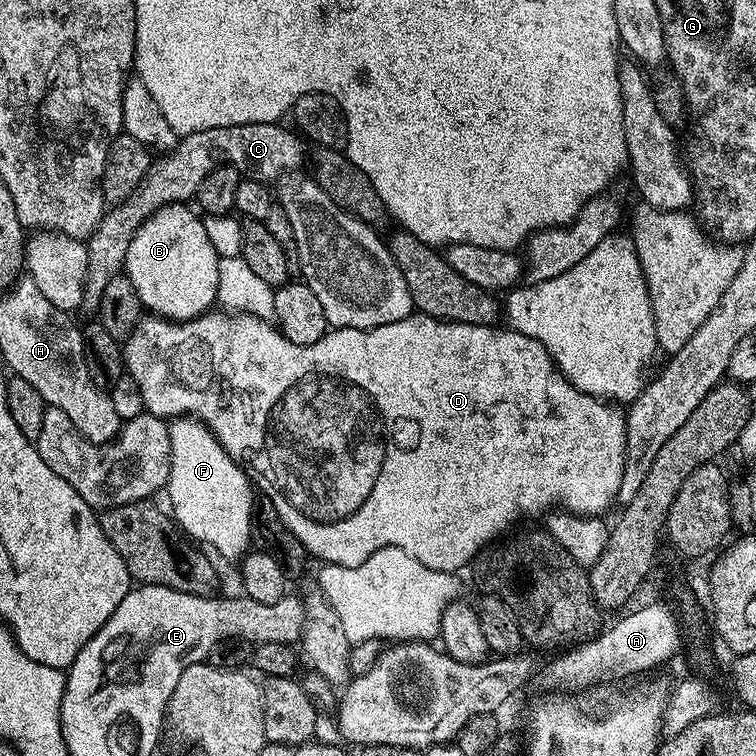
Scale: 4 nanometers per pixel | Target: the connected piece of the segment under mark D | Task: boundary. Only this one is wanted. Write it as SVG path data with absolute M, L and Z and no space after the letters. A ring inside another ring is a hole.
M209 310L203 316L183 322L165 320L155 314L141 319L139 326L129 334L128 339L123 341L122 344L124 366L127 375L132 376L134 382L138 382L138 390L142 394L142 402L145 409L151 415L161 418L188 417L202 421L216 435L218 442L226 450L226 454L230 454L232 461L237 466L244 465L250 469L250 476L254 481L255 487L259 491L261 488L264 494L266 494L267 499L271 500L274 507L278 510L282 522L286 522L286 526L294 534L294 538L298 538L298 542L302 542L302 546L307 550L309 557L316 559L317 556L320 562L323 562L325 565L340 564L342 567L356 567L360 563L366 562L376 551L388 547L398 547L406 551L408 555L416 558L423 566L429 567L430 570L456 574L460 572L459 568L466 567L467 569L497 537L507 533L513 527L511 524L519 516L536 516L539 512L544 514L553 506L559 506L566 512L573 512L575 516L600 516L611 506L612 500L614 504L614 501L617 499L620 483L622 482L622 470L624 469L624 450L626 444L625 413L619 407L605 402L599 396L591 396L585 392L579 392L562 373L557 372L556 365L552 363L552 357L548 355L544 347L537 340L530 338L526 334L514 332L508 326L500 328L501 326L493 326L491 324L460 324L456 320L439 320L433 316L413 314L402 318L398 322L390 322L386 326L378 326L377 328L332 328L325 332L322 338L318 338L318 342L314 342L310 346L298 346L294 342L287 340L281 334L280 329L269 323L267 319L247 314L229 314L224 310L216 311Z

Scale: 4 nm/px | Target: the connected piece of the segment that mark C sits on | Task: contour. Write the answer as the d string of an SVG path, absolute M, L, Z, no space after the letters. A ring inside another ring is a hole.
M243 124L242 126L218 126L214 130L198 130L194 134L183 137L171 152L157 157L140 187L124 200L113 205L100 220L95 234L89 237L88 260L89 275L84 283L83 311L99 313L100 299L106 290L110 278L118 276L124 267L126 251L134 234L162 205L183 204L191 201L196 195L198 186L202 186L202 178L210 174L220 164L233 164L240 171L241 177L250 180L276 182L289 174L295 173L300 163L305 163L304 144L295 136L295 131L287 132L274 124Z

